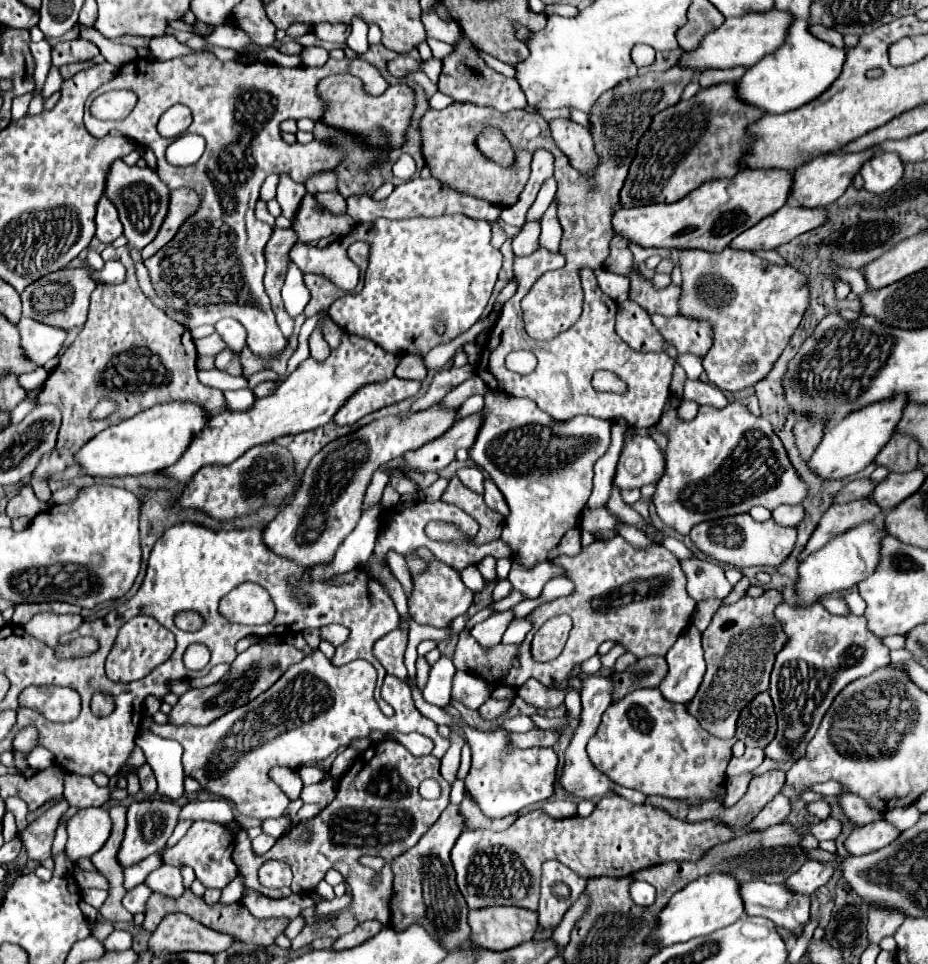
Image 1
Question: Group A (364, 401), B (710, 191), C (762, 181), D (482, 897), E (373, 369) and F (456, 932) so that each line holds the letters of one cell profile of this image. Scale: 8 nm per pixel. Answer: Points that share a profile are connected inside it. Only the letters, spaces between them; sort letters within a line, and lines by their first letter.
A
B C
D
E
F

